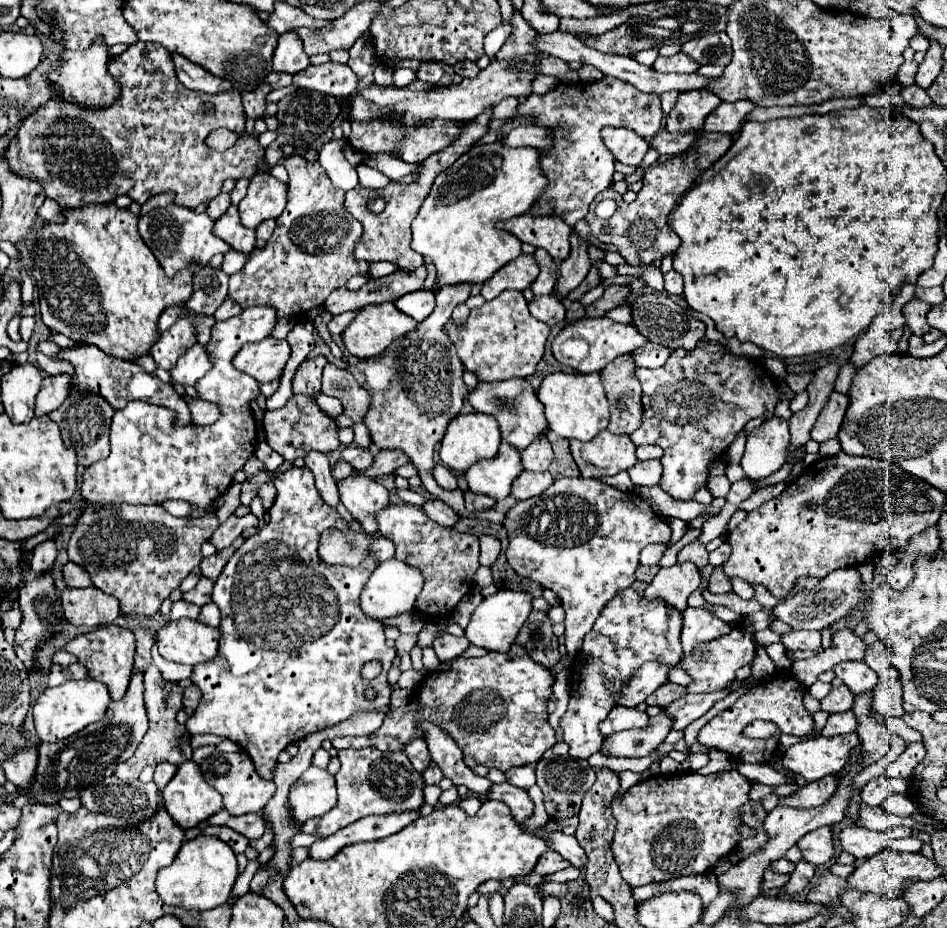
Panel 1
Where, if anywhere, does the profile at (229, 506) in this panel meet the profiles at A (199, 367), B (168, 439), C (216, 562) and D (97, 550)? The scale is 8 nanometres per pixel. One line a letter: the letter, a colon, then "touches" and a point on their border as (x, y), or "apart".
A: apart
B: touches (231, 483)
C: apart
D: touches (217, 518)

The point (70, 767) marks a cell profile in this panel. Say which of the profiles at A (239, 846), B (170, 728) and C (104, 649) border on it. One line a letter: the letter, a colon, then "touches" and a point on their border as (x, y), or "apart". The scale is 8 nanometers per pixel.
A: apart
B: touches (147, 725)
C: touches (127, 688)

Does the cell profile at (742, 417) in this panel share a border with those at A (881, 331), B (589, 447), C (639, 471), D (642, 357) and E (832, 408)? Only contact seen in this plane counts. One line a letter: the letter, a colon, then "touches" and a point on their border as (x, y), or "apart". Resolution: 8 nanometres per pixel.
A: apart
B: touches (632, 441)
C: touches (662, 472)
D: touches (656, 367)
E: apart

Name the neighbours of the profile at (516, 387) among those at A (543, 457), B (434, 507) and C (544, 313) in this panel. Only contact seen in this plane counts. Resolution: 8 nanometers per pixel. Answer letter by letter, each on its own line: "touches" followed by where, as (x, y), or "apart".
A: touches (532, 442)
B: apart
C: apart

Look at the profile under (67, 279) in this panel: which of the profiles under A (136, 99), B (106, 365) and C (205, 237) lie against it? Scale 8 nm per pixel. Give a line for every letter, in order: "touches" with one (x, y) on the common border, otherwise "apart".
A: touches (88, 204)
B: touches (105, 352)
C: touches (155, 256)

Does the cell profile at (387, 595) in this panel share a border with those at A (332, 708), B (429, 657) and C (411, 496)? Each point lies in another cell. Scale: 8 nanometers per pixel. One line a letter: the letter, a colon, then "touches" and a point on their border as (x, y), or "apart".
A: touches (359, 599)
B: apart
C: apart

